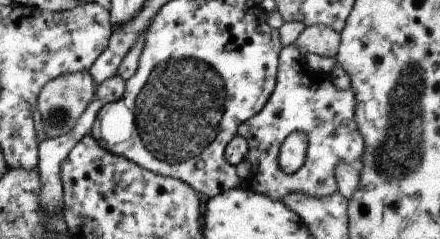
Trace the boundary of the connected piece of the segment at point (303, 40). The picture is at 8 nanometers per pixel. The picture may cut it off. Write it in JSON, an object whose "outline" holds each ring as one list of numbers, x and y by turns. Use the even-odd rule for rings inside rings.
{"outline":[[311,25,294,42,303,54,311,53,320,57,335,57,338,53,340,34,325,25]]}

